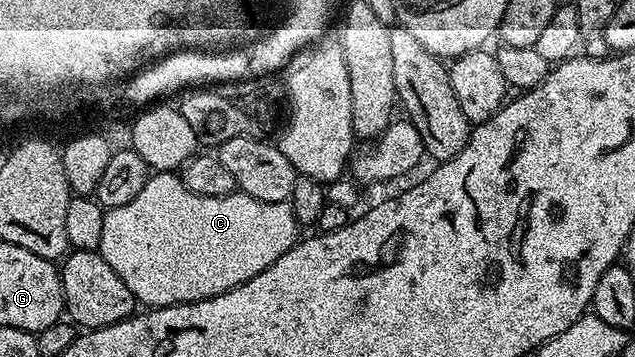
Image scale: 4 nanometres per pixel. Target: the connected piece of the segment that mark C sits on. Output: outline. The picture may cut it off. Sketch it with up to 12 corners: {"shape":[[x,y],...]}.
{"shape":[[155,172],[98,251],[136,303],[224,294],[295,246],[290,201]]}

